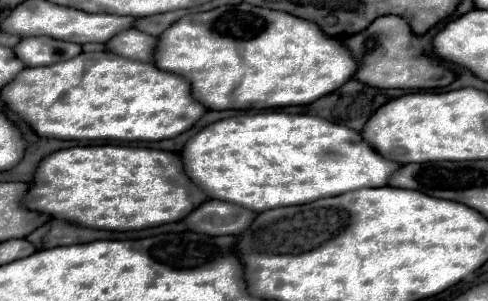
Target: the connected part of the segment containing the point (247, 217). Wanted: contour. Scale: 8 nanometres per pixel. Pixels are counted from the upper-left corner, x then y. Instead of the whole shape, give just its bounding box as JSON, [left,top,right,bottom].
[184,199,254,237]

